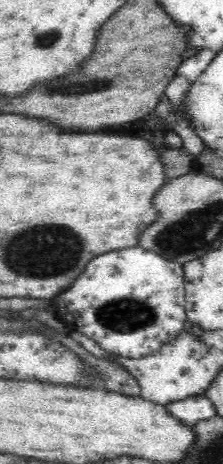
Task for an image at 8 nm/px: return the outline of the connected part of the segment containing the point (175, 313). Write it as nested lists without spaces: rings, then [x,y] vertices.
[[[139,245],[95,257],[73,285],[53,299],[54,313],[108,353],[141,359],[183,332],[187,321],[184,269]]]

